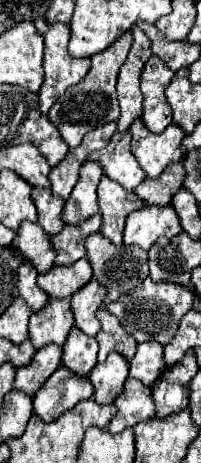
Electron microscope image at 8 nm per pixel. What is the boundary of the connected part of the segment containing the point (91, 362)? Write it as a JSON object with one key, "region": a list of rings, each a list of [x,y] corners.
{"region":[[[73,328],[63,346],[63,366],[73,374],[87,376],[95,364],[97,364],[97,340],[89,338],[79,328]]]}

